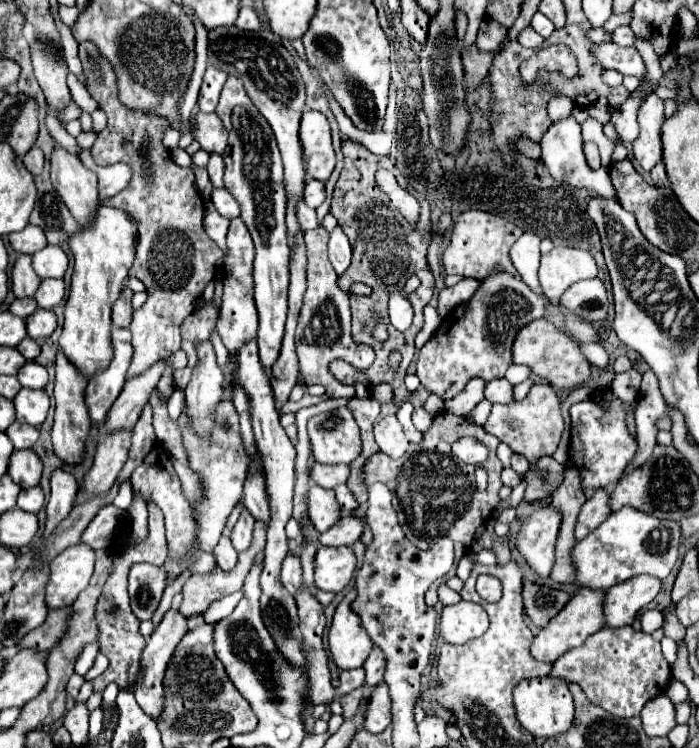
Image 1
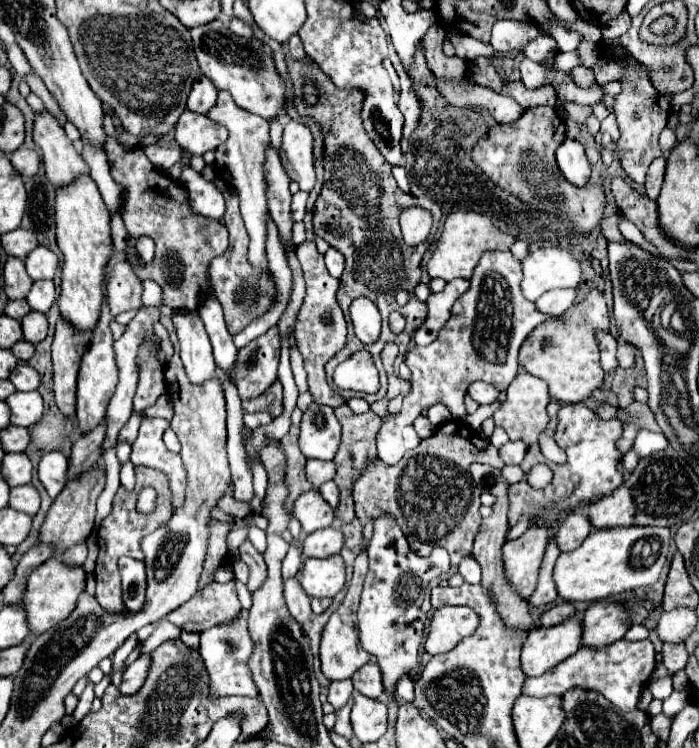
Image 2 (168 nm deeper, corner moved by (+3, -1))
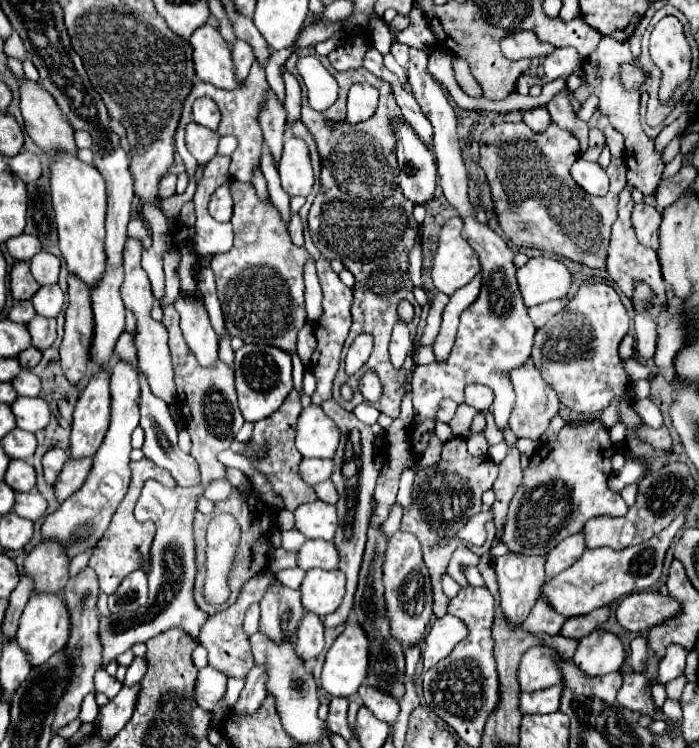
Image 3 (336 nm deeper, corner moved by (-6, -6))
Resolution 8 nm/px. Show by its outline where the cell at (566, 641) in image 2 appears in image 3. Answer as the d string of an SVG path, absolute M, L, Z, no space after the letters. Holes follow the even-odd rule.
M534 646L522 656L518 666L520 692L546 690L560 682L560 672L556 672L556 664L552 664L552 656L548 656L548 652L552 652L552 648Z

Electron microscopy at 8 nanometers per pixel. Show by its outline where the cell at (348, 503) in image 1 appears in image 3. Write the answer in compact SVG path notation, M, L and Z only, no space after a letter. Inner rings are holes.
M324 480L324 482L316 484L316 486L312 486L312 490L316 492L318 500L328 502L328 504L336 504L336 488L332 488L330 480Z

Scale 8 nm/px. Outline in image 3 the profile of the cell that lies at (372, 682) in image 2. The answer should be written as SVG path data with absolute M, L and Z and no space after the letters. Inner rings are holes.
M366 684L360 686L360 692L358 692L362 704L382 722L394 726L396 720L398 720L398 702L392 700L390 696L384 696L382 692L376 692L376 688L368 688Z

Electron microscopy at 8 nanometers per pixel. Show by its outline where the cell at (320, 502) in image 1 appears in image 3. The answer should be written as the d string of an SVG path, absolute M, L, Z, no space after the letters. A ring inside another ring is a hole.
M320 500L302 504L294 512L296 530L302 532L306 538L320 538L332 540L336 532L336 506L324 504Z

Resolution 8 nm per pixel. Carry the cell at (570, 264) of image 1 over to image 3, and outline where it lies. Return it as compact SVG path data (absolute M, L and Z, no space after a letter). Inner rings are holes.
M554 256L530 258L518 272L516 282L520 286L526 306L536 306L548 300L564 298L570 290L572 276L568 268Z

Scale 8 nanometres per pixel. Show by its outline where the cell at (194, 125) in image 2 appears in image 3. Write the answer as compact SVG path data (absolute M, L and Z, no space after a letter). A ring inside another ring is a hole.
M190 122L186 126L186 148L198 160L198 164L206 164L218 152L218 132L208 132L208 128Z

